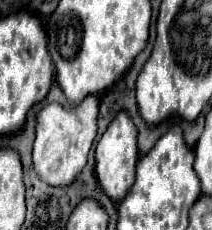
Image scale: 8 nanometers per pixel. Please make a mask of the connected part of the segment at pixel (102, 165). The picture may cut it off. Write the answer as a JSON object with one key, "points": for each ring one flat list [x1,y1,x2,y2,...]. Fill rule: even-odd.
{"points":[[121,110,113,122,109,124,107,132,101,136,99,144,97,144,97,164,95,164,95,174,97,180,101,184,101,188,105,190,105,194,115,200,121,202,125,198,125,194,131,190,133,182,135,182,135,164,139,160,139,150,137,150,137,130,135,124,131,122,129,114,125,110]]}

